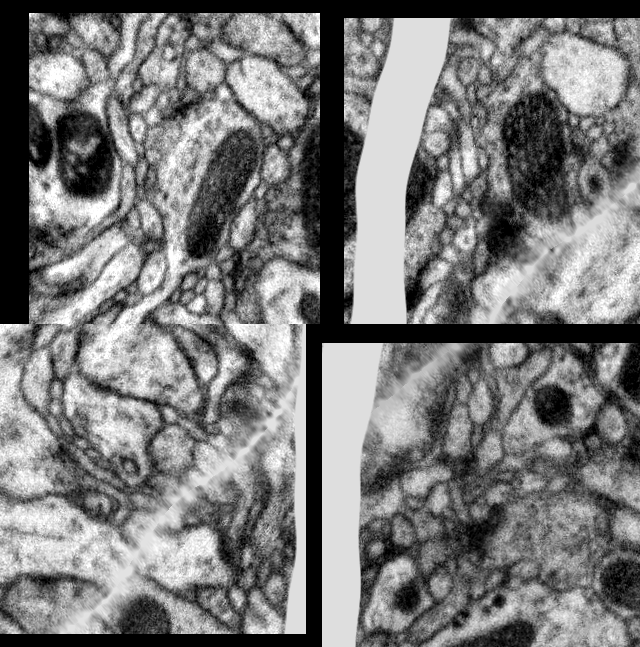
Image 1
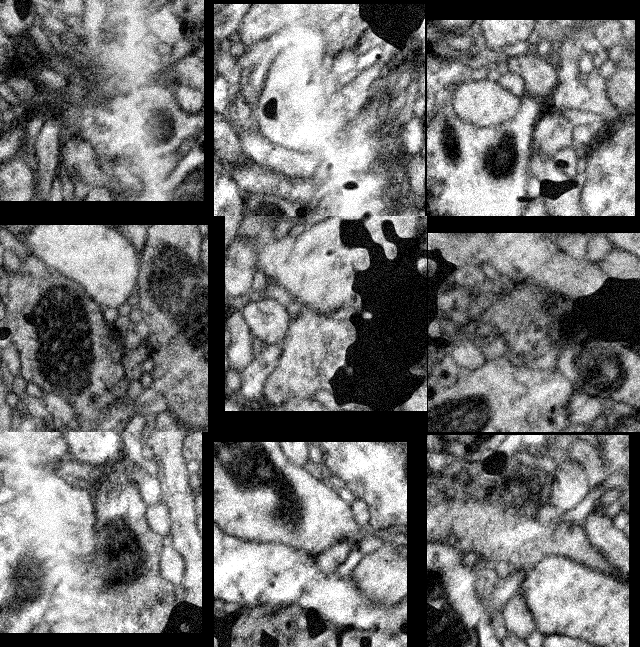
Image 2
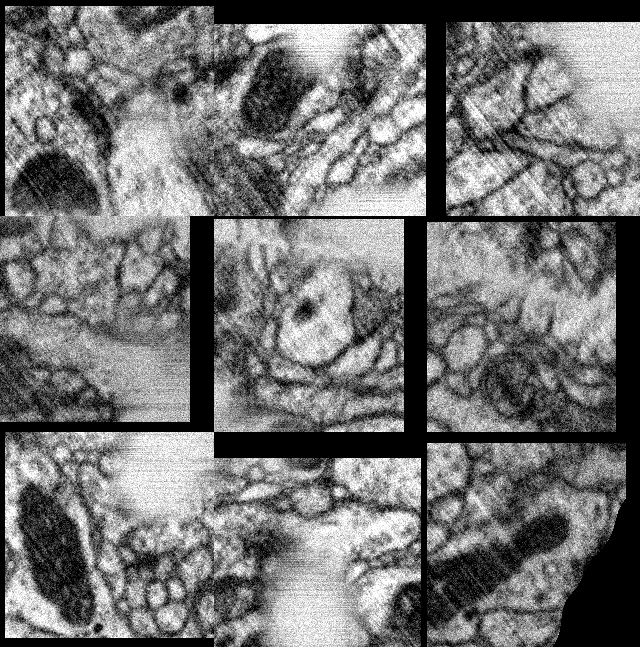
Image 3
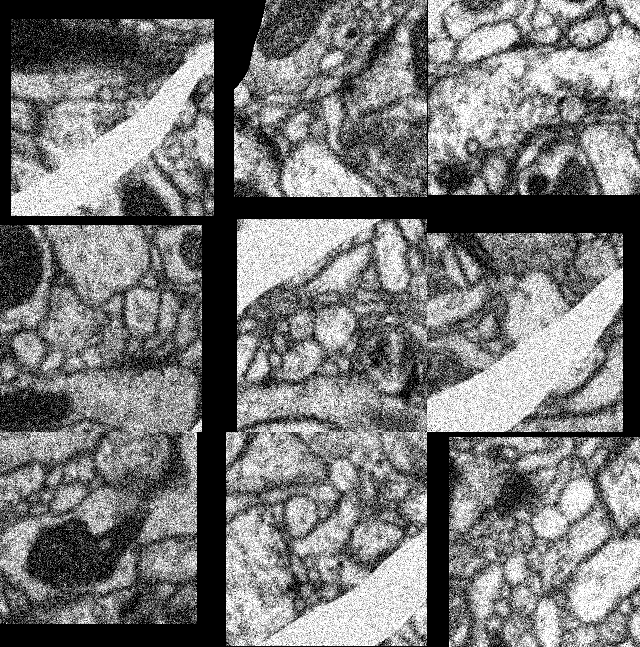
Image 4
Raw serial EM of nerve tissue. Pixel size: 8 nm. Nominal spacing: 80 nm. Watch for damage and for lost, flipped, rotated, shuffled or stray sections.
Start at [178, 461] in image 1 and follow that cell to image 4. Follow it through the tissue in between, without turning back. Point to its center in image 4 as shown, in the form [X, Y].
[585, 33]

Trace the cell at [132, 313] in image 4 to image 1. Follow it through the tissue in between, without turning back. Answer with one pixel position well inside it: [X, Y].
[505, 350]

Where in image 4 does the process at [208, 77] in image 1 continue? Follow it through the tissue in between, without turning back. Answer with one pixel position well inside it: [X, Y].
[300, 515]

